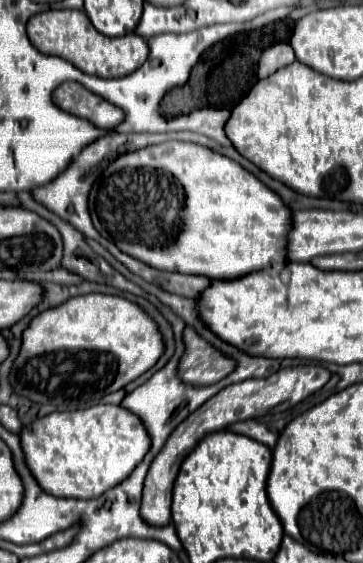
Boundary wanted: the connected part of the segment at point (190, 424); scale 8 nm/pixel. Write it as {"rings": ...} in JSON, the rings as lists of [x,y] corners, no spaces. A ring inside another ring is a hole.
{"rings":[[[299,365],[299,367],[287,367],[281,369],[265,379],[247,379],[237,385],[229,385],[223,391],[219,391],[215,397],[211,397],[207,403],[203,403],[197,411],[193,411],[167,439],[161,453],[153,459],[149,473],[145,477],[145,489],[143,489],[143,501],[141,501],[141,519],[151,527],[165,527],[171,523],[171,491],[175,483],[175,475],[179,473],[179,467],[187,453],[207,435],[217,429],[225,429],[237,421],[247,421],[253,417],[263,417],[267,413],[285,411],[309,397],[311,393],[319,391],[327,381],[331,373],[325,367],[319,365]]]}

